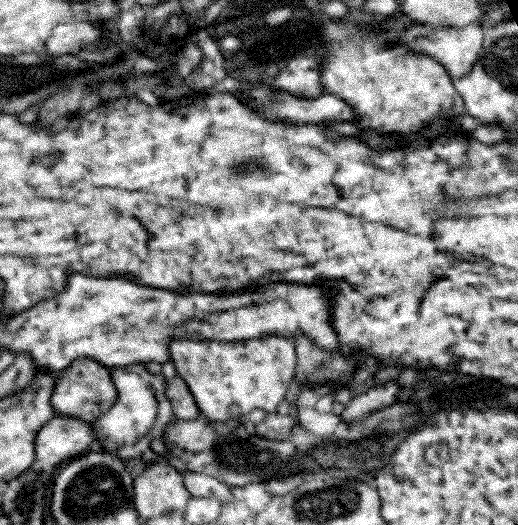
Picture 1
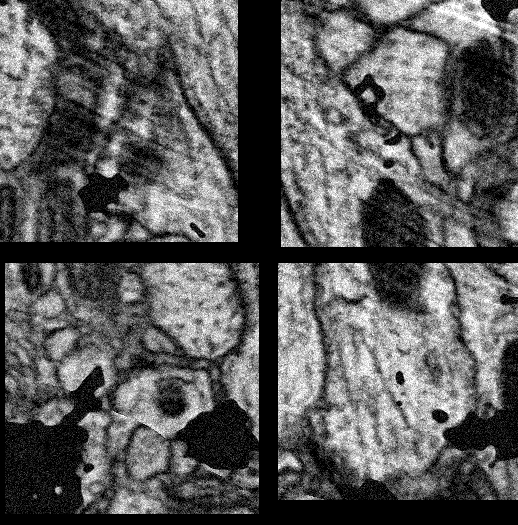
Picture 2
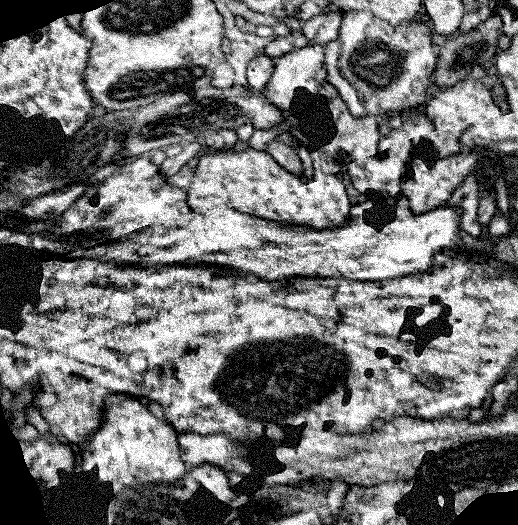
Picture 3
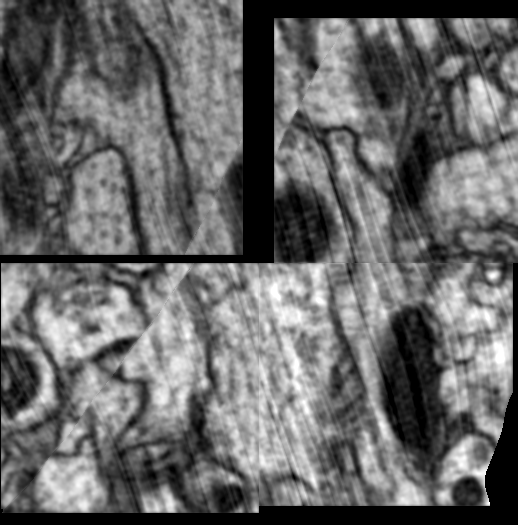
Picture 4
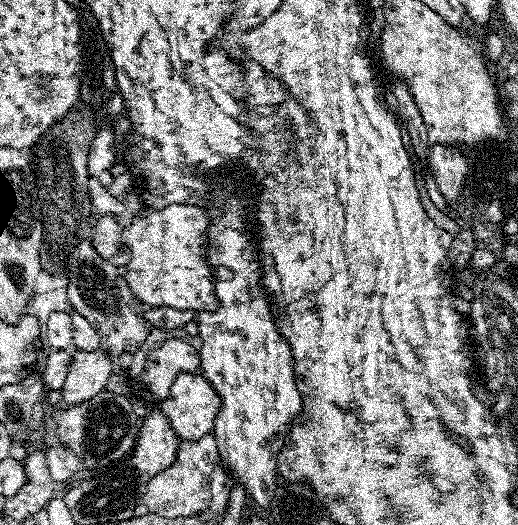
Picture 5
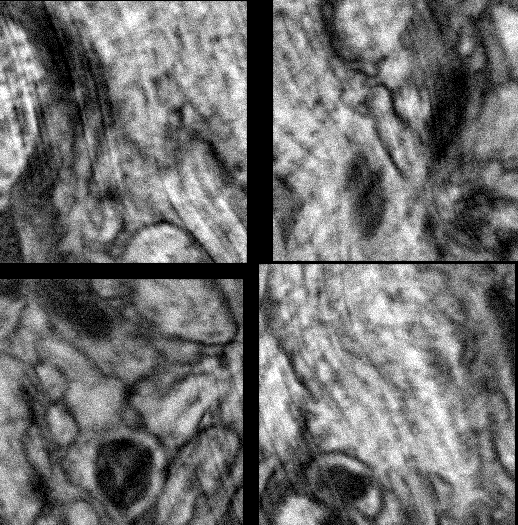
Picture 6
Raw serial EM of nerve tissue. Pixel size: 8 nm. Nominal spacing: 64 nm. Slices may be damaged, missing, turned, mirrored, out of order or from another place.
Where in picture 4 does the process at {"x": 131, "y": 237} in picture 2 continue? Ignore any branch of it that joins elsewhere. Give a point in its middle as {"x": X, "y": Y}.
{"x": 90, "y": 143}

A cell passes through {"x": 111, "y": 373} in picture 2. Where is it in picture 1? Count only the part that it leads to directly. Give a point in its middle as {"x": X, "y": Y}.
{"x": 158, "y": 491}

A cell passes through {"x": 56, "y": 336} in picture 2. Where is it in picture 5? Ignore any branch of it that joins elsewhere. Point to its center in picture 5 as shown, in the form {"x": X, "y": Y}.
{"x": 84, "y": 339}

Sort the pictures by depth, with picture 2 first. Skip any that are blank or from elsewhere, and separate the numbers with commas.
2, 3, 4, 6, 1, 5

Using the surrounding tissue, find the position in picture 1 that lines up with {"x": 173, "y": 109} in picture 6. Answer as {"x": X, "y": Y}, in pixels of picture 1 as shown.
{"x": 388, "y": 302}

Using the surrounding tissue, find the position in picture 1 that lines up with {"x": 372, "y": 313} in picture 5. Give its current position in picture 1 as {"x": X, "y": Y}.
{"x": 168, "y": 187}

